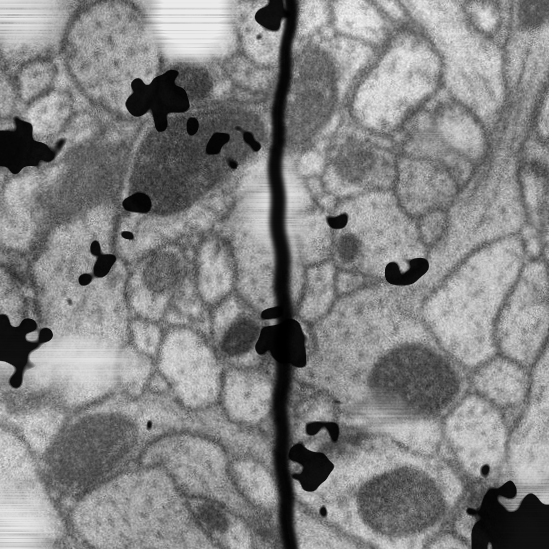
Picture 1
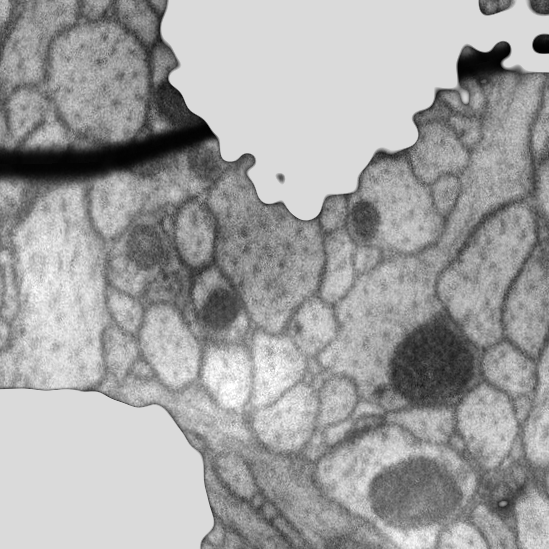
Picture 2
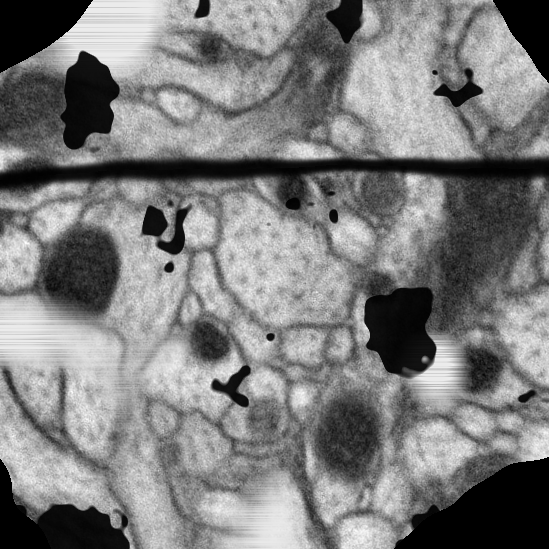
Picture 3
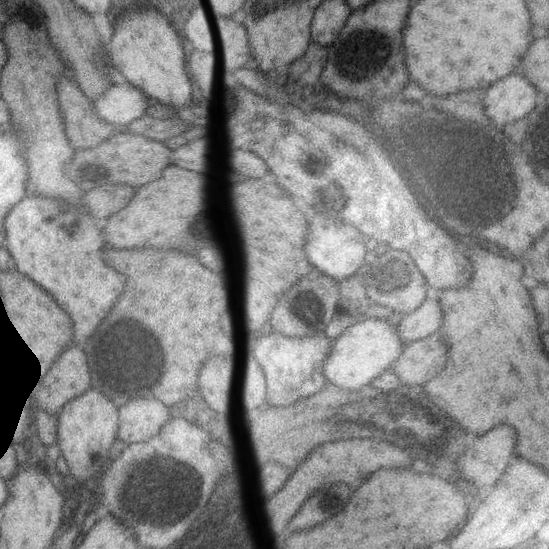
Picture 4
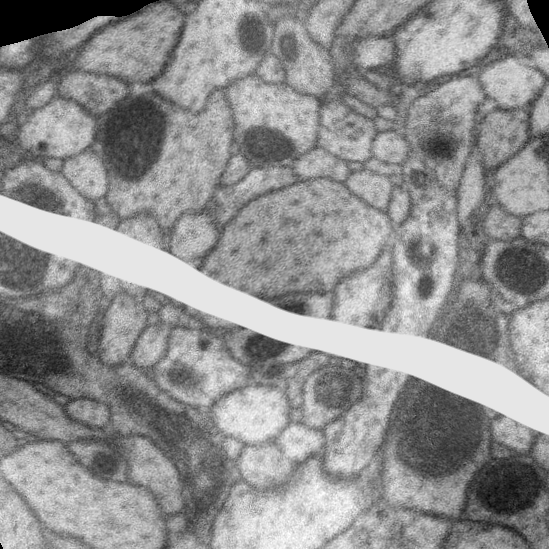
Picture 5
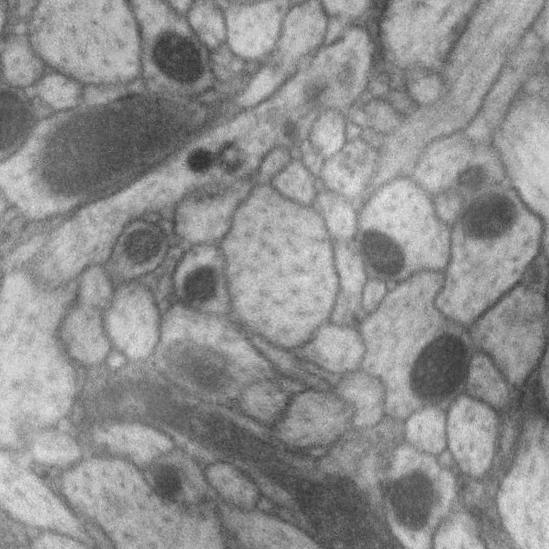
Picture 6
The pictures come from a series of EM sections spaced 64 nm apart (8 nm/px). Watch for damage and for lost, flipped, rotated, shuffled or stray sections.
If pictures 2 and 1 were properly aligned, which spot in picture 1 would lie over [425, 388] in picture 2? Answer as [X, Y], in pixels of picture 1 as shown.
[411, 400]

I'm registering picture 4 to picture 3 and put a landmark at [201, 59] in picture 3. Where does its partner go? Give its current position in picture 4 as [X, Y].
[313, 502]

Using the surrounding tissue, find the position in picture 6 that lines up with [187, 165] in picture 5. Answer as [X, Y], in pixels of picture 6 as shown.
[398, 332]

